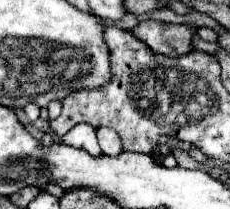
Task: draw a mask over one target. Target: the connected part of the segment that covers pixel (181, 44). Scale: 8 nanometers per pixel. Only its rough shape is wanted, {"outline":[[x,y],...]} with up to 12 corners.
{"outline":[[144,21],[134,29],[154,53],[194,51],[196,27]]}

